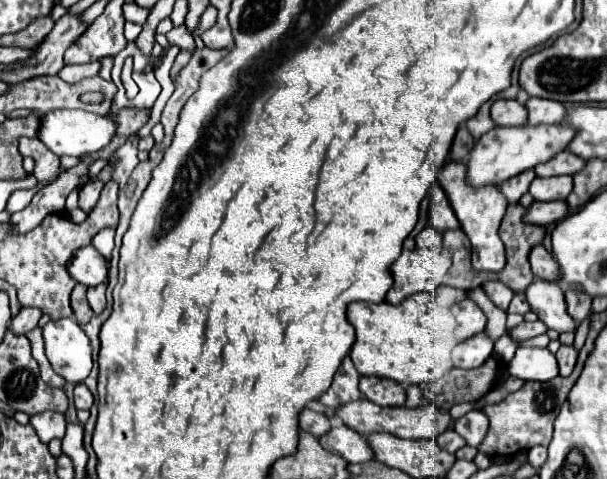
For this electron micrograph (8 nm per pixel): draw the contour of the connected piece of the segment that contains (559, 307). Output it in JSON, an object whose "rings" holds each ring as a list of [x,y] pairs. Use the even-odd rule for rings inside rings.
{"rings":[[[535,280],[527,290],[527,302],[531,310],[539,316],[541,322],[545,322],[547,328],[563,332],[575,332],[577,324],[573,324],[573,318],[567,314],[567,304],[563,298],[563,290],[557,282],[545,282]]]}

